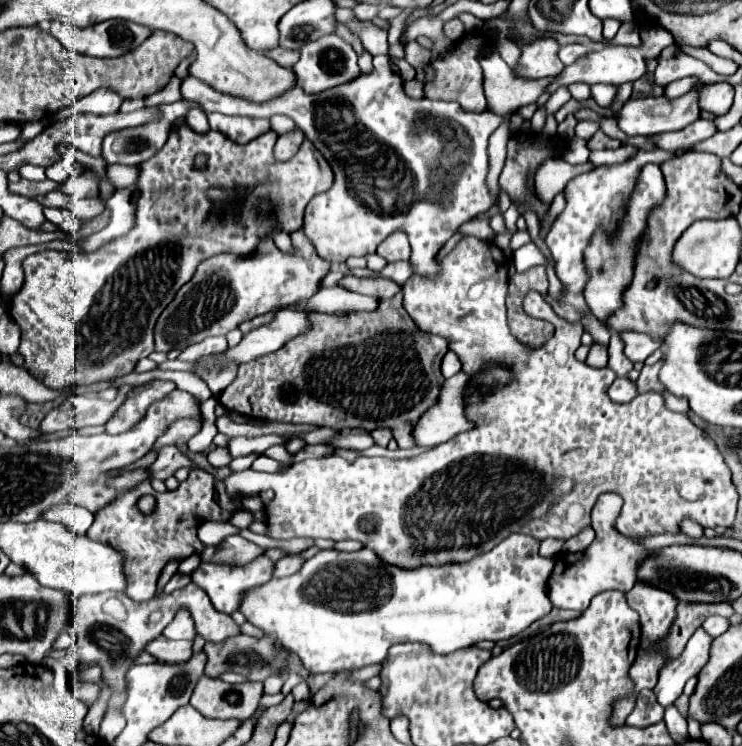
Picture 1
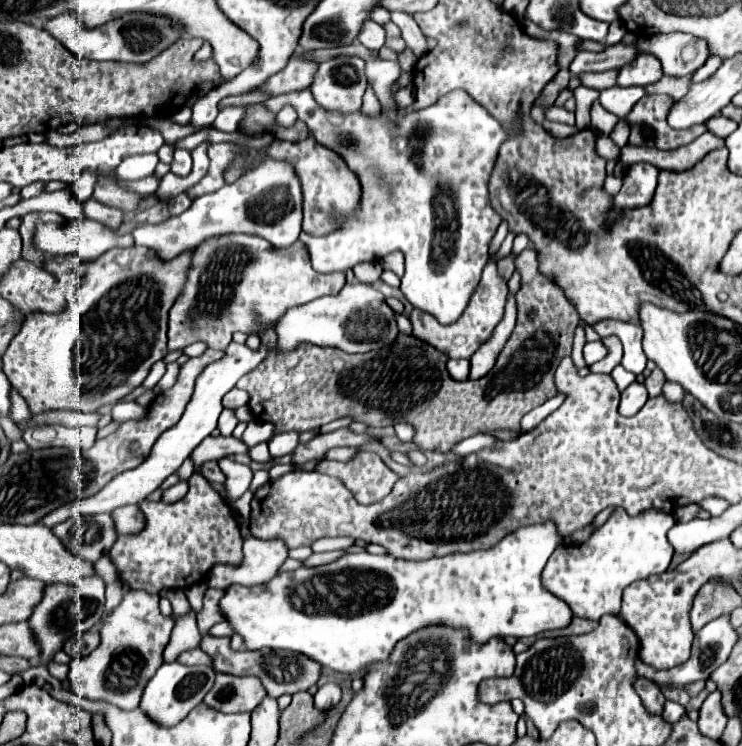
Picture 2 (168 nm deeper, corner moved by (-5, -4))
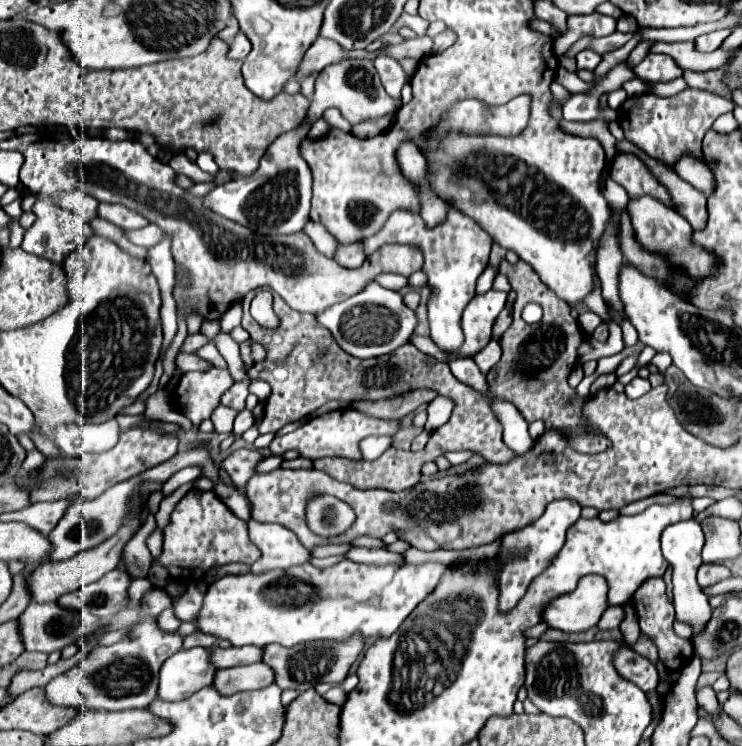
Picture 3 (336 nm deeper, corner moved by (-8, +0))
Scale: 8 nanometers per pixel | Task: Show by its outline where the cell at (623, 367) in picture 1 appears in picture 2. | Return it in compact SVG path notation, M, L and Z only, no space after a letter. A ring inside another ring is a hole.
M618 366L618 368L614 368L614 370L612 370L612 378L614 378L614 382L616 382L618 390L624 390L628 384L632 384L632 382L636 380L636 376L634 376L632 372L624 370L622 366Z

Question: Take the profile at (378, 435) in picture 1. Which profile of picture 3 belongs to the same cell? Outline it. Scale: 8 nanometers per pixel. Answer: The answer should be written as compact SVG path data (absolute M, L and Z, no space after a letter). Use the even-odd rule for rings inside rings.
M437 396L435 400L431 400L427 404L427 422L425 422L425 430L431 434L433 430L437 430L441 424L445 424L451 416L453 410L453 402L445 400L445 396Z

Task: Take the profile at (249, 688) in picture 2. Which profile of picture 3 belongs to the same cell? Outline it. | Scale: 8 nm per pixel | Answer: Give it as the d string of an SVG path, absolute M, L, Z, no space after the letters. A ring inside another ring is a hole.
M263 662L217 670L213 680L213 688L223 696L233 696L245 690L259 690L269 684L273 684L273 670Z

